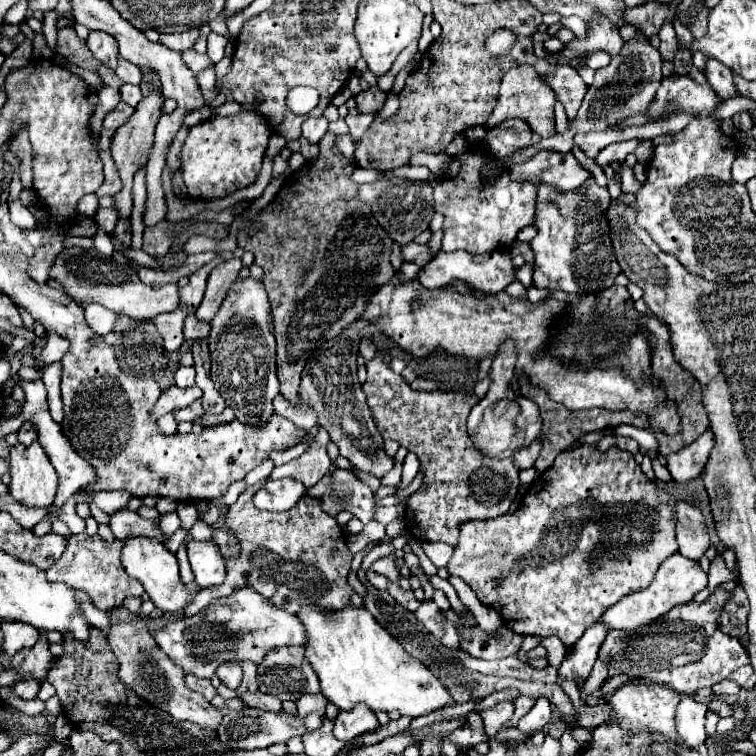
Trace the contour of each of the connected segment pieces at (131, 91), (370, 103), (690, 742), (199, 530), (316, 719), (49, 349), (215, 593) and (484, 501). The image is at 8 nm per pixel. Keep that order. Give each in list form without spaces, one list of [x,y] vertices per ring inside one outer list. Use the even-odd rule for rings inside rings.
[[[127,85],[125,95],[123,95],[123,91],[121,91],[121,99],[123,99],[125,103],[129,103],[131,107],[135,107],[135,105],[141,101],[141,89],[139,89],[139,85]]]
[[[369,87],[367,91],[361,91],[359,95],[355,95],[355,101],[357,101],[357,109],[361,113],[369,113],[369,111],[379,111],[385,103],[385,93],[379,89],[379,87]]]
[[[683,695],[679,705],[677,705],[677,733],[683,739],[683,747],[687,749],[697,749],[701,743],[705,743],[707,733],[705,733],[705,713],[707,713],[707,703],[695,701],[691,695]]]
[[[197,520],[197,522],[189,530],[189,533],[196,541],[209,541],[213,535],[211,527],[209,527],[206,523],[203,523],[201,520]]]
[[[317,693],[317,695],[303,695],[303,697],[297,701],[299,717],[301,717],[303,723],[305,723],[307,733],[317,731],[317,729],[321,727],[323,713],[325,713],[325,705],[327,705],[327,699],[325,699],[321,693]]]
[[[47,333],[47,343],[45,343],[45,349],[41,353],[41,357],[37,357],[37,361],[43,361],[43,363],[55,363],[63,357],[63,351],[67,351],[67,343],[63,337],[59,337],[57,333]]]
[[[259,483],[249,487],[227,509],[225,525],[235,533],[241,553],[237,559],[227,559],[227,579],[221,585],[201,589],[193,597],[193,603],[185,609],[185,615],[195,615],[213,599],[229,597],[241,587],[253,587],[277,607],[291,613],[297,613],[305,605],[315,605],[329,611],[341,611],[347,607],[351,603],[351,587],[347,583],[351,551],[347,549],[343,527],[339,525],[337,529],[337,519],[321,509],[319,499],[307,495],[299,499],[291,511],[261,511],[251,501],[259,489]]]
[[[377,351],[367,367],[367,381],[363,383],[363,393],[367,395],[367,405],[373,413],[377,429],[383,439],[393,439],[409,451],[417,453],[421,465],[425,467],[425,479],[415,491],[405,509],[407,533],[419,541],[443,541],[451,547],[459,543],[459,525],[469,519],[485,519],[505,515],[519,489],[519,469],[513,463],[513,457],[491,459],[477,451],[467,435],[467,417],[473,405],[479,403],[477,395],[471,393],[443,393],[443,391],[413,391],[407,381],[393,373],[385,363],[385,351]]]

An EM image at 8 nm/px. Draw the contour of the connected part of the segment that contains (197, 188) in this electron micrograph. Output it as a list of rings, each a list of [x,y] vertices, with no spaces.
[[[241,111],[231,117],[213,115],[211,119],[189,129],[189,135],[181,149],[181,175],[187,185],[187,193],[191,199],[211,199],[225,197],[241,187],[247,187],[255,181],[261,171],[263,155],[267,149],[267,141],[271,137],[271,129],[267,119],[255,111]]]

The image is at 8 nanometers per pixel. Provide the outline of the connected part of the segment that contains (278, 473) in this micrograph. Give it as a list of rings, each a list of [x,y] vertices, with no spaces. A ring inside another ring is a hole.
[[[319,427],[315,445],[297,459],[293,459],[281,467],[275,467],[269,477],[271,479],[293,477],[293,479],[305,481],[307,487],[313,487],[331,467],[331,460],[326,450],[327,443],[329,443],[329,433],[323,427]]]

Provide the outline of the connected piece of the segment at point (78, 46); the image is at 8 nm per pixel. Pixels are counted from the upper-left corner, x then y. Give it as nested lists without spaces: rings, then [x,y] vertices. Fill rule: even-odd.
[[[63,27],[57,33],[57,51],[61,57],[65,57],[69,63],[87,69],[87,71],[95,71],[95,57],[91,55],[89,47],[85,45],[83,39],[77,37],[73,27]]]

